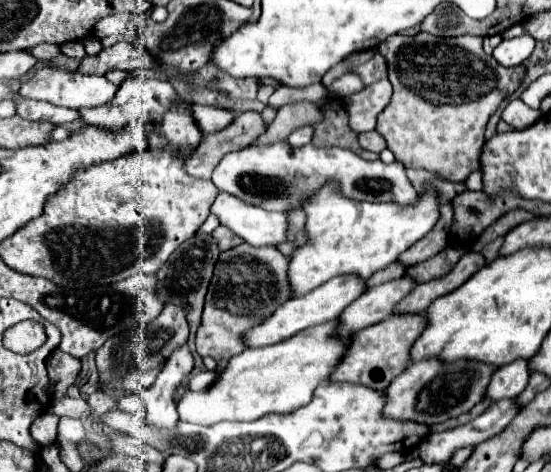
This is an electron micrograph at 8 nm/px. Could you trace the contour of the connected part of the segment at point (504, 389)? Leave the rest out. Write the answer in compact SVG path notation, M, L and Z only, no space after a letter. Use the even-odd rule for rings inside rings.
M516 359L514 363L508 363L496 371L486 397L494 401L500 401L504 397L518 397L528 385L530 375L532 371L528 367L528 359Z

